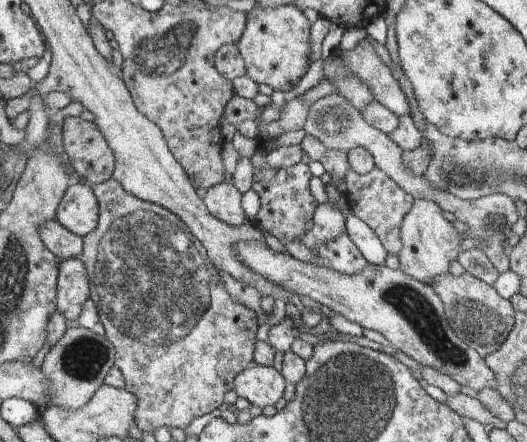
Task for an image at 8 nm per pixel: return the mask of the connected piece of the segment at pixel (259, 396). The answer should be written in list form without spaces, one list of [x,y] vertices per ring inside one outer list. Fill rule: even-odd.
[[[253,364],[236,378],[235,392],[252,405],[265,408],[275,406],[285,388],[284,376],[275,367]]]

